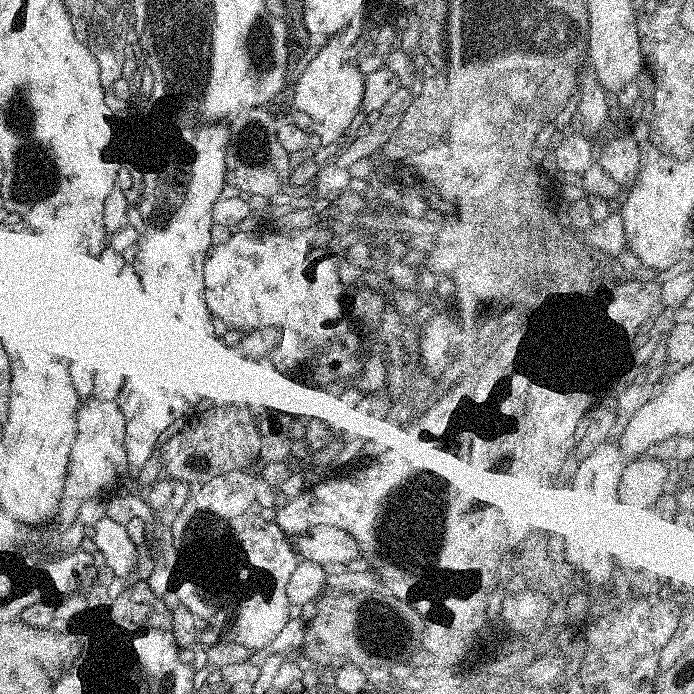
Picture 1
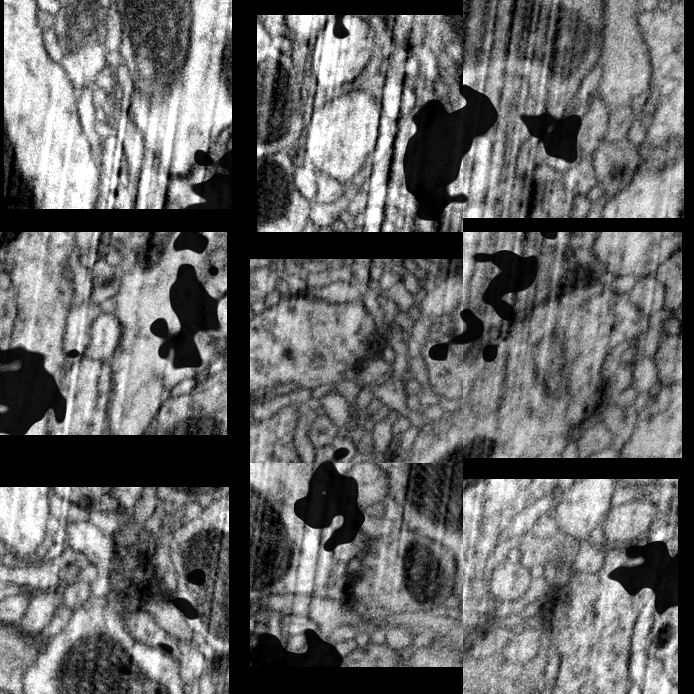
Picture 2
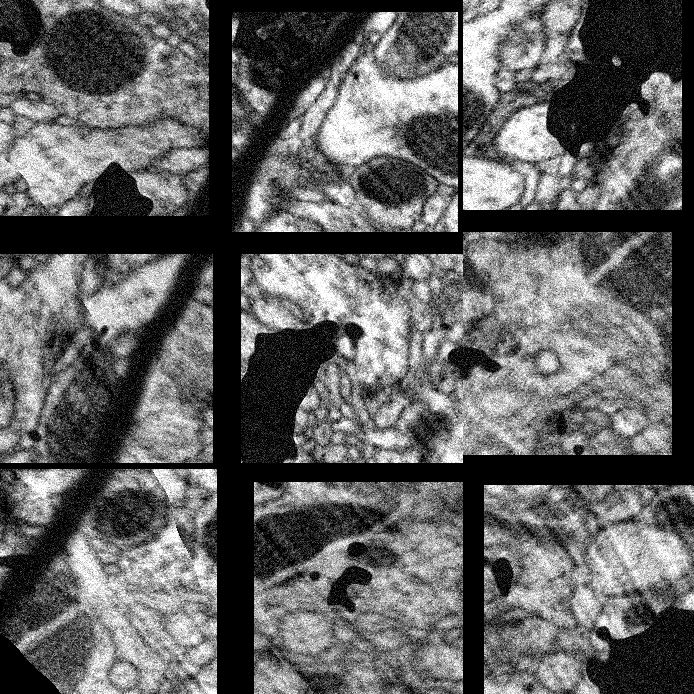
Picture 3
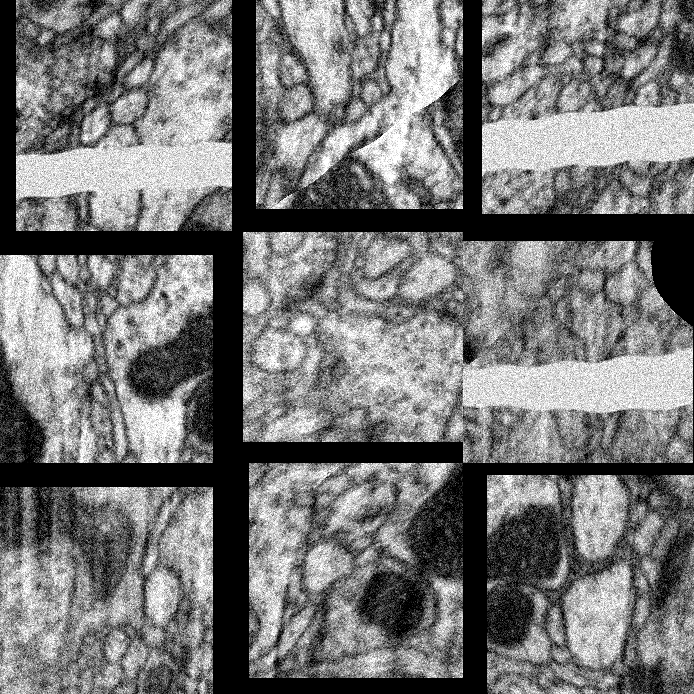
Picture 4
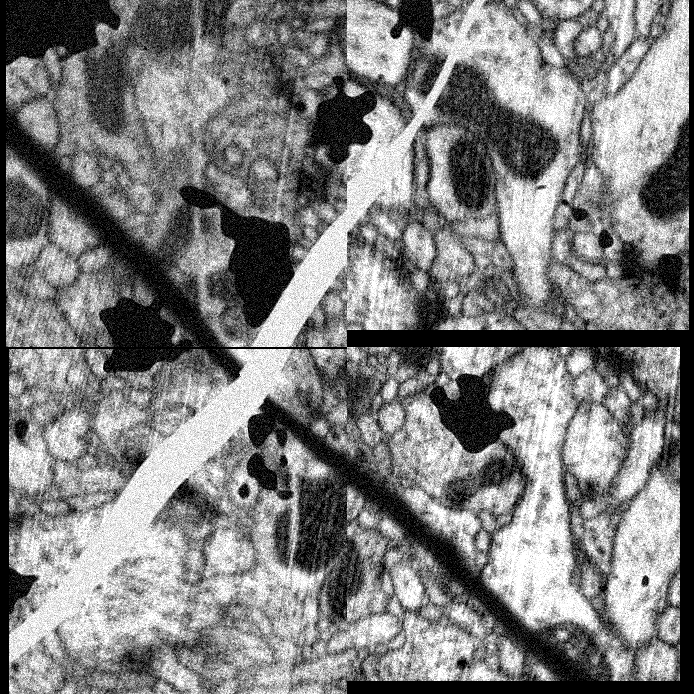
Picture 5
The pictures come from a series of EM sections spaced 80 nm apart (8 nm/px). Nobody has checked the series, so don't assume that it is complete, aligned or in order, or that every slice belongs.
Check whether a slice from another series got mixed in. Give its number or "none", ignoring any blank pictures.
none

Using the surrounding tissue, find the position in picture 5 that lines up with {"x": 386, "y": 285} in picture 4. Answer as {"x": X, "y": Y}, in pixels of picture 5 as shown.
{"x": 68, "y": 480}

